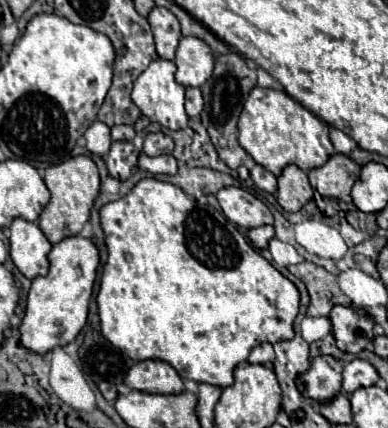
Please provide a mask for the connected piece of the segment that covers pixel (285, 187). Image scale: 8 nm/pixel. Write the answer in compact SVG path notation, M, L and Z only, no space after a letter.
M288 165L282 171L282 175L278 177L276 199L284 211L294 213L302 209L312 199L312 195L314 191L308 183L308 175L302 169L298 169L296 165Z

